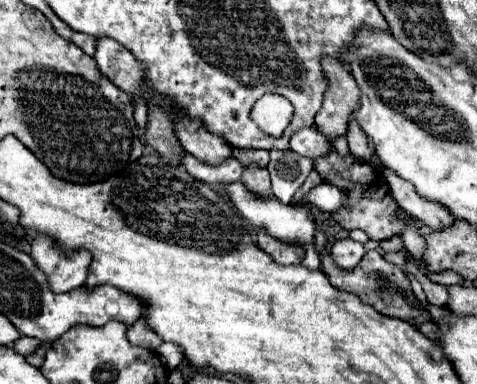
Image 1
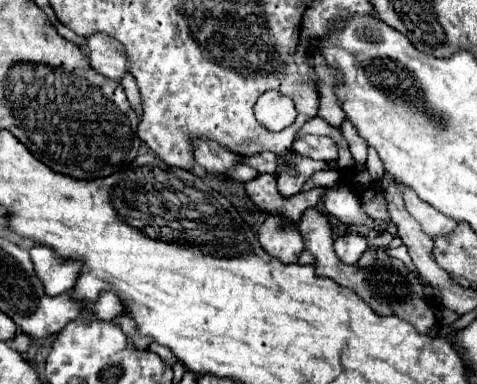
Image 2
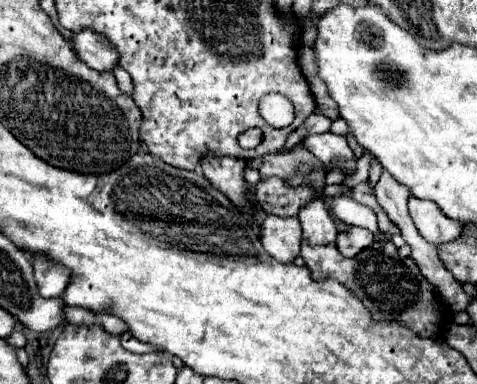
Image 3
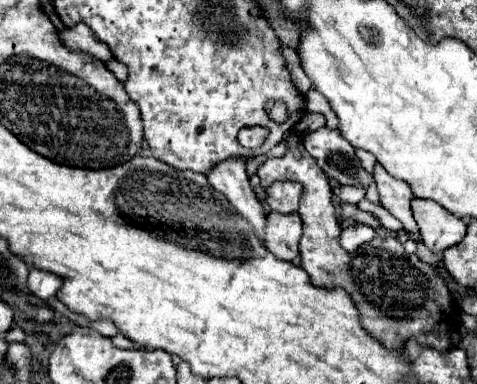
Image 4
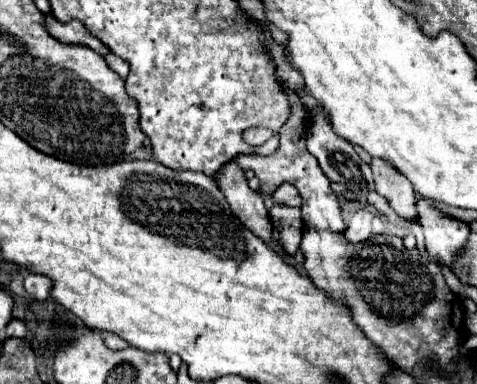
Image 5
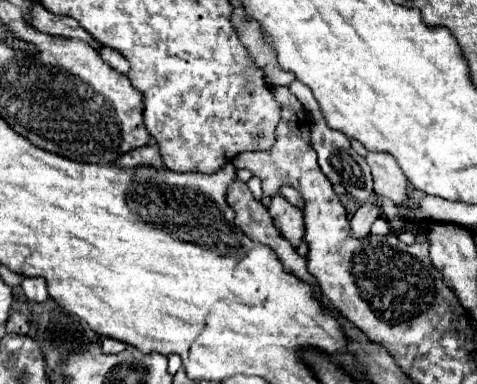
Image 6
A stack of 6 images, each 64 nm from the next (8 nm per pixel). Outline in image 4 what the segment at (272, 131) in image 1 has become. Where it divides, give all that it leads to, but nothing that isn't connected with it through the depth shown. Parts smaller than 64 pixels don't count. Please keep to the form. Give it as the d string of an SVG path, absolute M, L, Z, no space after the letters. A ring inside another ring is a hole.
M270 101L266 104L266 112L268 112L268 116L270 116L270 120L274 120L274 122L286 122L288 118L287 108L283 103Z

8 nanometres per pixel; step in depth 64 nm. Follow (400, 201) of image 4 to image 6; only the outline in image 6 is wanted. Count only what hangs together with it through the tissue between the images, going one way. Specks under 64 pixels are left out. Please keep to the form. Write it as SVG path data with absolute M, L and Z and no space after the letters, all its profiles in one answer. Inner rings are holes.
M368 152L366 162L372 168L374 192L390 198L396 206L406 206L408 180L396 160L384 152Z

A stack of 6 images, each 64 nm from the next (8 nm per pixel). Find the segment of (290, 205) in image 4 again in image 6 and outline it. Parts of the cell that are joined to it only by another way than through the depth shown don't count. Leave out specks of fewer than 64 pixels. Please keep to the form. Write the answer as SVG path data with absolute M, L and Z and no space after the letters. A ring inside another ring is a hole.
M282 186L282 188L278 190L278 194L284 196L290 204L294 204L294 206L298 206L298 208L304 208L304 200L302 200L300 192L296 192L294 188L290 188L290 186Z

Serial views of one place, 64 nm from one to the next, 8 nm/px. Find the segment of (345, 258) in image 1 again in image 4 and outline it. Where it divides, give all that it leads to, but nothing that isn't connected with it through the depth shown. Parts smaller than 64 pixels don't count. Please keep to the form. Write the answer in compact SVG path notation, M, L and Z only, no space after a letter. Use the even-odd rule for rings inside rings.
M350 226L350 228L344 228L342 234L340 234L340 246L346 250L346 252L356 252L362 244L370 242L374 238L374 230L368 228L368 226Z

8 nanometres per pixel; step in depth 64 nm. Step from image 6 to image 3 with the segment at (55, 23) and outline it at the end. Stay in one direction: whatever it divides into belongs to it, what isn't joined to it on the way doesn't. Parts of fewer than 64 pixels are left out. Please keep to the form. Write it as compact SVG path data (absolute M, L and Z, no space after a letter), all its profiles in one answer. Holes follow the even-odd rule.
M82 30L80 34L74 34L72 44L80 60L98 72L112 72L118 66L118 50L94 30Z

